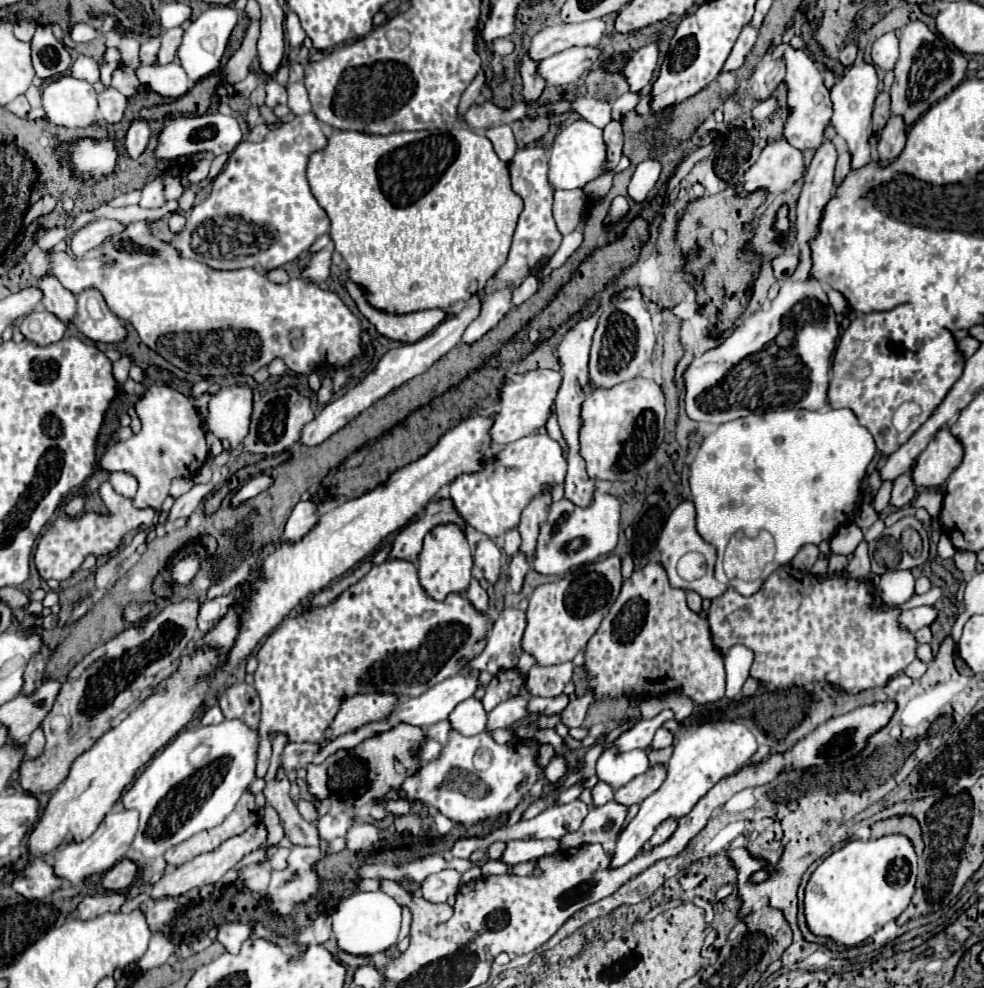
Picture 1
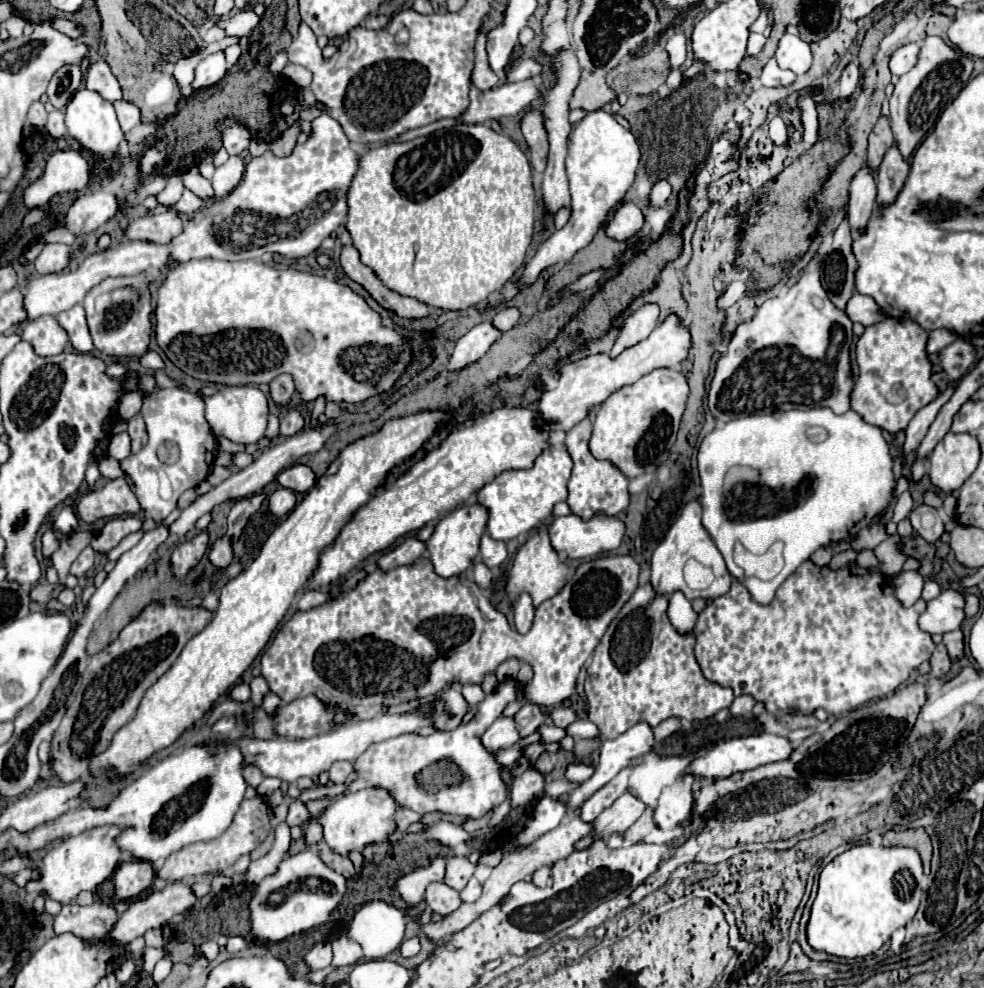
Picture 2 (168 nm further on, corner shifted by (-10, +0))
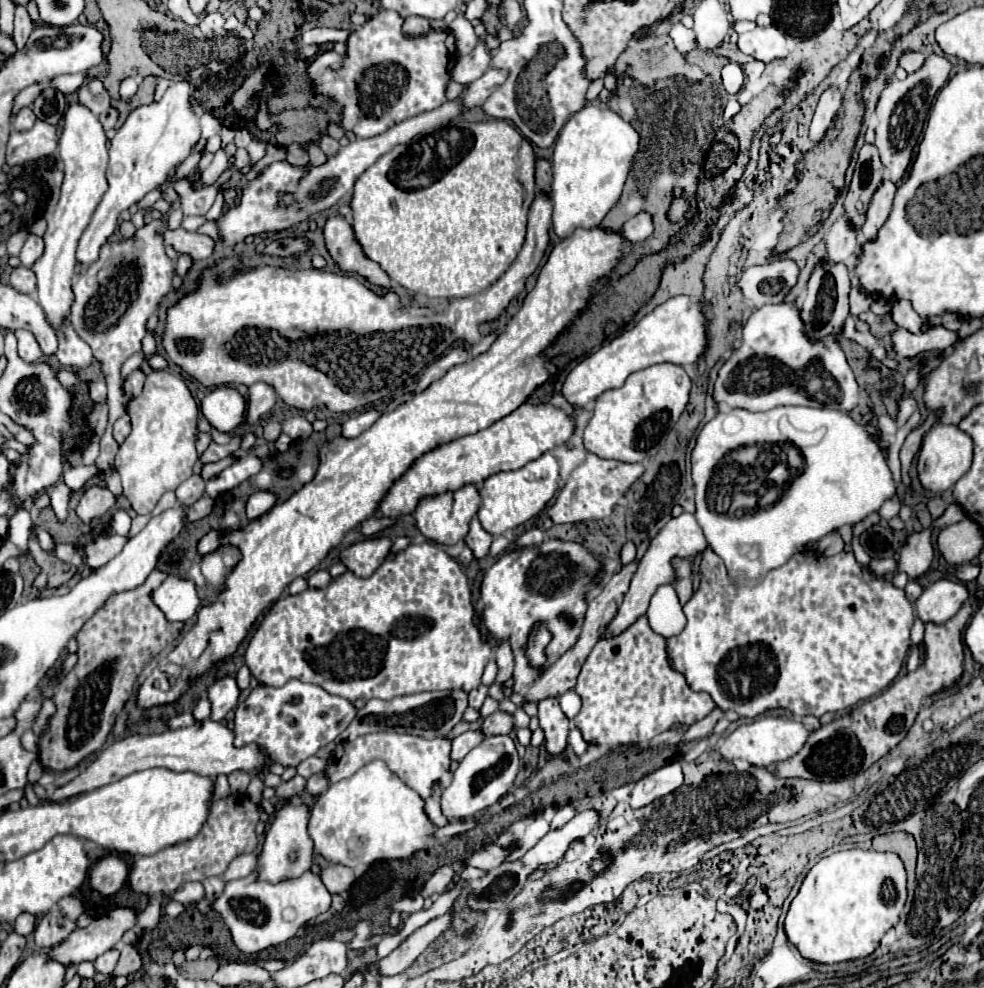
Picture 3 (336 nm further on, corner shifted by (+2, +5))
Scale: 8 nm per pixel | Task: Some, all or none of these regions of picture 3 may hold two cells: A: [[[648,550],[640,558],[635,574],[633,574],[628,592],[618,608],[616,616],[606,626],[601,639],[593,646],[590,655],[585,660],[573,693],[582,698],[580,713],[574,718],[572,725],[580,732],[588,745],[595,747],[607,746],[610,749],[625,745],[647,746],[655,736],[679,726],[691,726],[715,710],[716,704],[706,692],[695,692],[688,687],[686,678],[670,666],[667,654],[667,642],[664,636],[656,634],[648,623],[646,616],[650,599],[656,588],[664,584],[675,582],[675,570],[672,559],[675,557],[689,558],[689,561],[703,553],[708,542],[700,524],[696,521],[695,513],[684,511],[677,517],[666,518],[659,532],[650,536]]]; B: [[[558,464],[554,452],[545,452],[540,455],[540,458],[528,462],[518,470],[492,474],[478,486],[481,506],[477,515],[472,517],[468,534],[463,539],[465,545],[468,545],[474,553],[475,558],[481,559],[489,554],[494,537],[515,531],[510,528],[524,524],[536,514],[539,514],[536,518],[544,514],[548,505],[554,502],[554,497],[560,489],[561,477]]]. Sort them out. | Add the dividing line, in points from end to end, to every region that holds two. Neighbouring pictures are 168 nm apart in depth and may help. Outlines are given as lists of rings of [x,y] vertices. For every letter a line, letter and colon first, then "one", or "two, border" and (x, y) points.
A: two, border (645, 615), (638, 617), (626, 629), (613, 637), (601, 639)
B: two, border (477, 515), (480, 524), (493, 537)

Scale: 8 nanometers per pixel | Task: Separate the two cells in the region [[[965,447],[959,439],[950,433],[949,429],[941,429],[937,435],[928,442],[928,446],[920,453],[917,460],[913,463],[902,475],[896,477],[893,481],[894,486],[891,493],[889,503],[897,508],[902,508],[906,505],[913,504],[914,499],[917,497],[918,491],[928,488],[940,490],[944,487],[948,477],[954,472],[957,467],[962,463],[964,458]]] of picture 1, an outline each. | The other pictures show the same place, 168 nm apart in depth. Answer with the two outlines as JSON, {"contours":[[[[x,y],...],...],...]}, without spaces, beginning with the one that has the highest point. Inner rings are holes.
{"contours":[[[[949,429],[938,431],[917,457],[913,469],[913,481],[917,489],[942,489],[948,477],[962,463],[964,454],[965,447]]],[[[914,460],[911,466],[905,472],[902,472],[902,475],[899,475],[893,481],[894,486],[889,501],[891,505],[902,508],[906,505],[913,504],[919,491],[913,481],[913,469],[916,464],[917,460]]]]}

